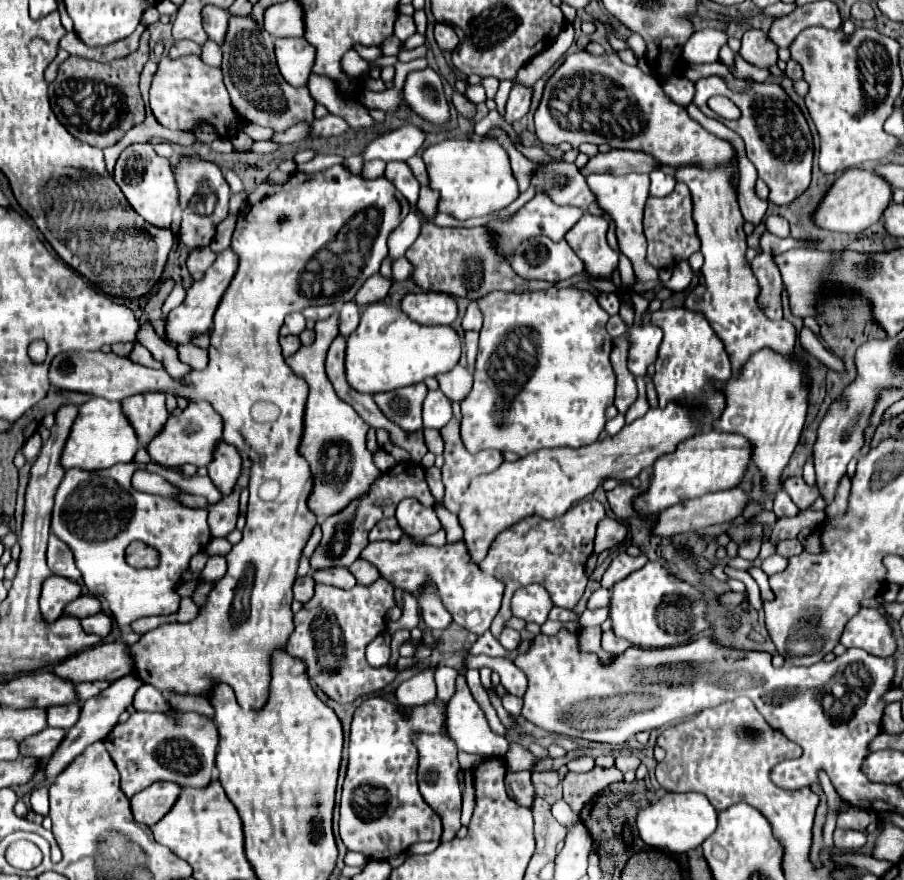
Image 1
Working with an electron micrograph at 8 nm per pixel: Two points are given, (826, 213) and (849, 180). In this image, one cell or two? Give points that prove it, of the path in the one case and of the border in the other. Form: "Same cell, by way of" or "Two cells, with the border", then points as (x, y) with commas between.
Same cell, by way of (847, 202)

